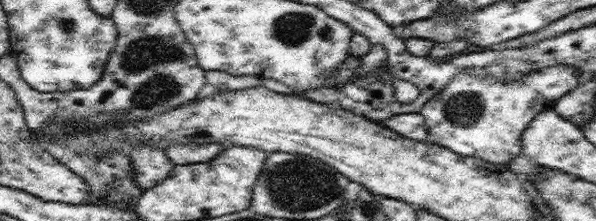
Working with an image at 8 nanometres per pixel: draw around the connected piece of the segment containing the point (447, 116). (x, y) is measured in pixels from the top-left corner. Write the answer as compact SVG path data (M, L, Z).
M567 64L545 66L539 68L538 70L533 70L533 73L525 75L525 79L521 79L521 81L503 83L489 80L488 78L479 79L479 77L473 77L473 75L469 75L468 73L459 73L459 75L455 77L453 81L449 82L437 95L433 96L429 101L427 101L427 103L420 109L419 112L421 112L421 115L425 118L428 132L432 137L431 142L449 148L451 151L464 155L465 157L473 157L476 155L477 157L491 163L506 164L522 151L520 137L522 137L522 133L525 131L525 129L527 129L527 126L535 119L535 116L538 113L541 113L543 110L552 109L554 103L558 99L561 99L561 97L563 97L566 93L569 93L572 89L575 89L578 86L577 80L579 77L579 68Z

